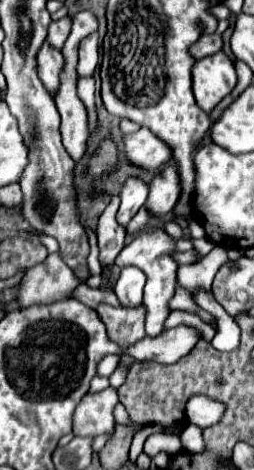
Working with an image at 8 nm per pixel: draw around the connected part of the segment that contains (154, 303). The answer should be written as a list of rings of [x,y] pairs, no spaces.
[[[146,228],[138,232],[116,256],[116,266],[126,268],[126,266],[136,266],[146,274],[146,286],[144,286],[144,308],[146,308],[146,334],[148,336],[160,336],[164,330],[164,322],[170,314],[170,300],[176,290],[176,270],[178,264],[174,260],[176,252],[176,242],[170,238],[164,230],[160,228]]]

